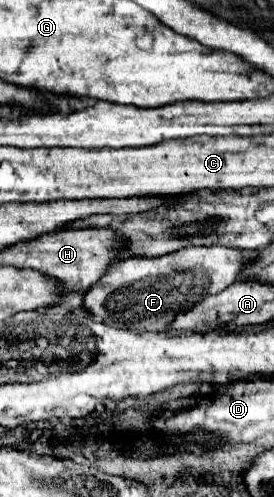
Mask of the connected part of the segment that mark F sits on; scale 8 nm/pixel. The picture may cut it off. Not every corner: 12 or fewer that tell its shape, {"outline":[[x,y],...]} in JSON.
{"outline":[[226,246],[120,258],[84,310],[132,332],[230,286],[248,256]]}

